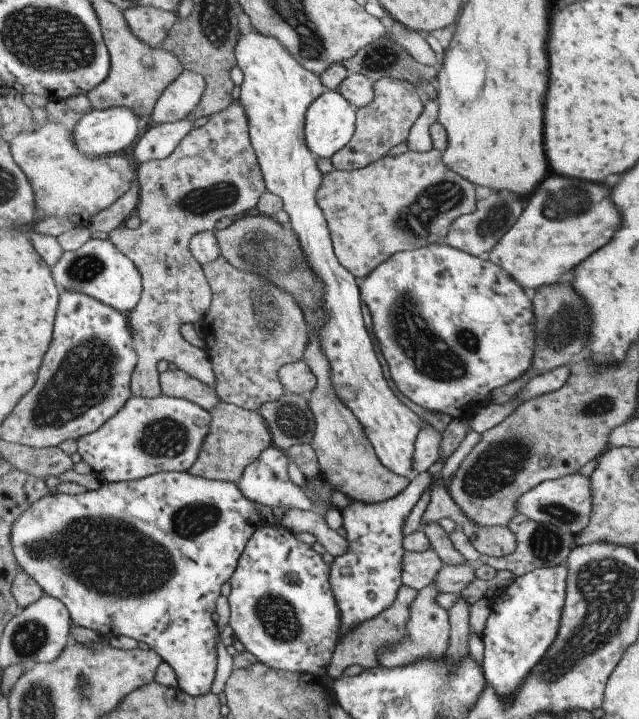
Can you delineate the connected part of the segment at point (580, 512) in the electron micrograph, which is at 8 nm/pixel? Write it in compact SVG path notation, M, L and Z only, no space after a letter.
M580 473L545 481L518 502L518 514L523 513L539 522L553 523L561 530L580 535L589 526L594 505L592 480Z

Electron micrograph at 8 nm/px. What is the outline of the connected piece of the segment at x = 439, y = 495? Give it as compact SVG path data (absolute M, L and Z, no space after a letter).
M439 478L433 484L430 501L428 502L423 522L440 522L443 519L451 519L456 523L460 523L460 521L466 520L466 514L461 512L460 506L451 496L447 483L442 478Z

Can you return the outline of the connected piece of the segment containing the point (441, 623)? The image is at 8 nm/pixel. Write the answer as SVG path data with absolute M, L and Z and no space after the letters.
M435 580L426 586L412 604L412 615L408 624L408 636L397 645L388 647L379 657L381 666L386 669L394 669L405 665L412 665L419 661L425 661L436 657L439 659L446 654L450 647L450 612L443 608L437 598L439 598L440 588Z

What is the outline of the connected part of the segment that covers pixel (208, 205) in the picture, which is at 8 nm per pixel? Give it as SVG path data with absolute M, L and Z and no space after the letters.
M240 103L231 104L227 110L222 113L214 114L210 117L210 121L206 125L198 125L197 128L193 129L182 141L177 150L168 156L166 159L152 160L151 162L144 162L138 165L137 179L140 182L140 203L137 210L137 215L140 217L141 224L137 229L131 229L125 227L125 225L118 226L115 230L112 230L109 234L109 238L115 243L115 246L119 247L119 250L123 251L135 264L138 269L142 272L142 279L144 280L144 291L142 292L142 298L139 304L129 313L128 317L131 318L131 326L136 342L136 349L138 350L138 366L135 369L134 377L132 378L132 394L135 397L145 397L148 399L154 399L162 395L162 386L160 384L160 373L158 369L159 362L167 361L177 364L179 368L184 371L190 372L195 375L198 379L201 379L204 383L209 386L217 388L218 379L214 371L214 366L210 360L210 355L207 349L196 347L187 340L187 337L183 334L183 329L187 324L193 323L194 325L198 322L202 322L206 317L206 314L211 308L214 291L211 288L207 278L205 278L205 272L203 272L203 266L195 258L190 249L191 239L203 231L214 231L217 222L221 218L229 218L234 220L243 214L254 213L259 201L262 196L268 191L266 186L266 178L262 173L262 166L258 161L258 152L254 149L252 138L250 135L250 122L248 121L245 107Z

